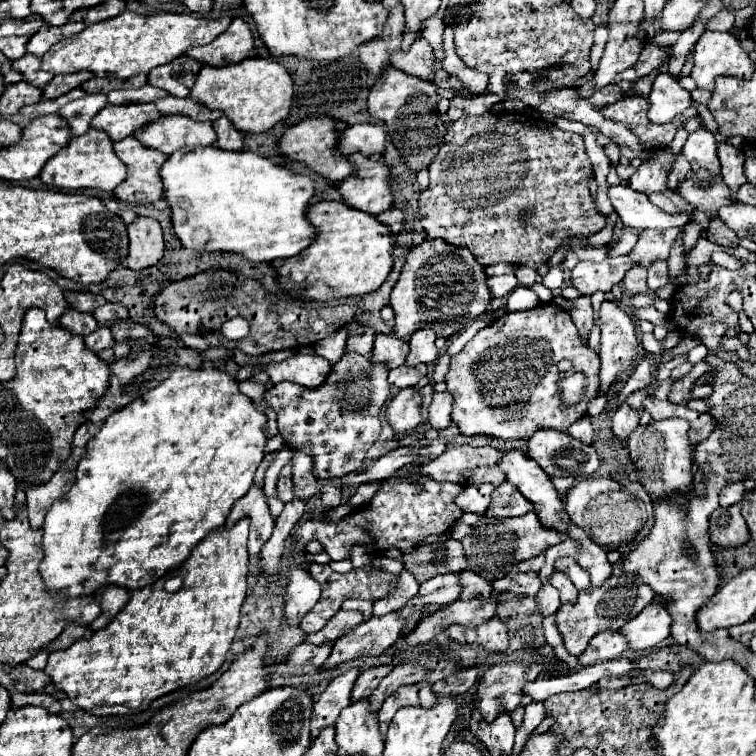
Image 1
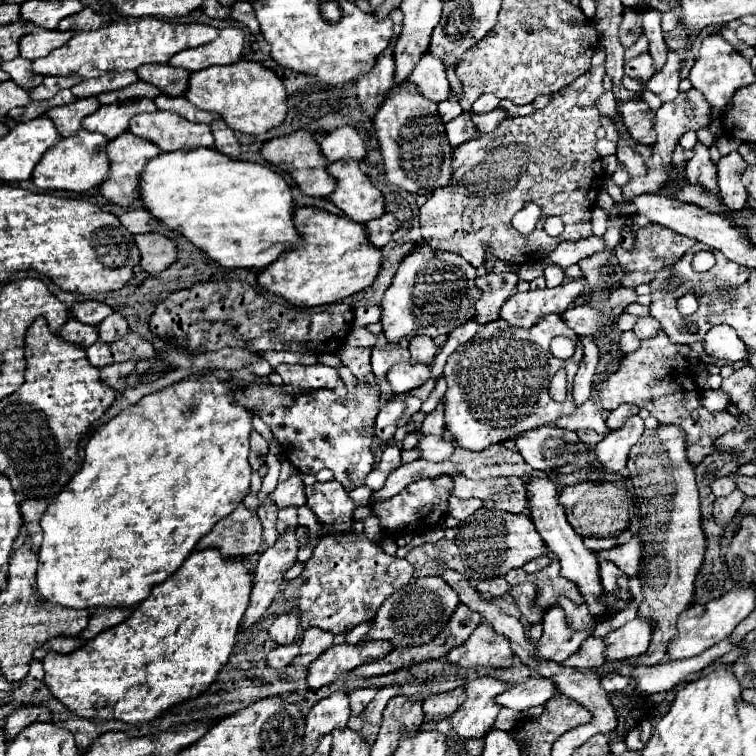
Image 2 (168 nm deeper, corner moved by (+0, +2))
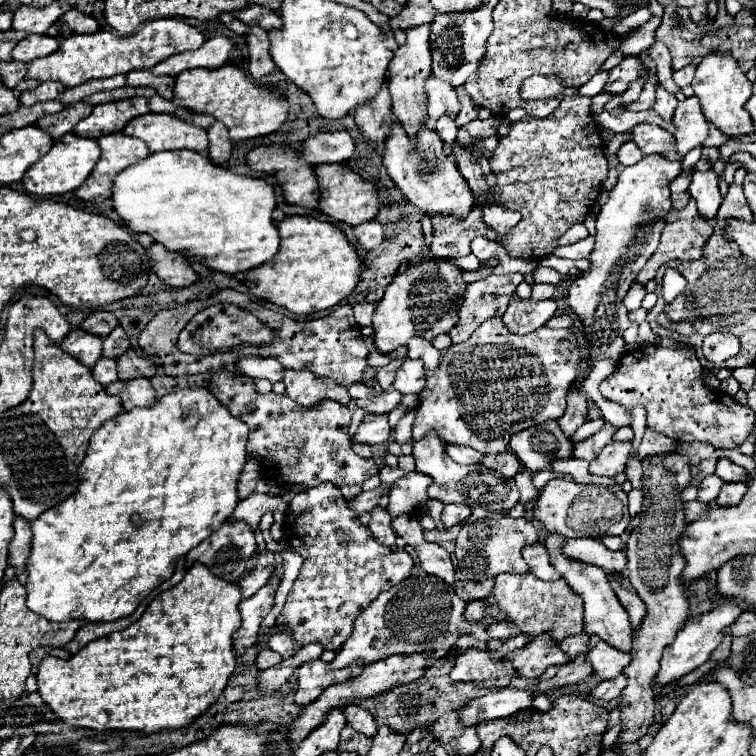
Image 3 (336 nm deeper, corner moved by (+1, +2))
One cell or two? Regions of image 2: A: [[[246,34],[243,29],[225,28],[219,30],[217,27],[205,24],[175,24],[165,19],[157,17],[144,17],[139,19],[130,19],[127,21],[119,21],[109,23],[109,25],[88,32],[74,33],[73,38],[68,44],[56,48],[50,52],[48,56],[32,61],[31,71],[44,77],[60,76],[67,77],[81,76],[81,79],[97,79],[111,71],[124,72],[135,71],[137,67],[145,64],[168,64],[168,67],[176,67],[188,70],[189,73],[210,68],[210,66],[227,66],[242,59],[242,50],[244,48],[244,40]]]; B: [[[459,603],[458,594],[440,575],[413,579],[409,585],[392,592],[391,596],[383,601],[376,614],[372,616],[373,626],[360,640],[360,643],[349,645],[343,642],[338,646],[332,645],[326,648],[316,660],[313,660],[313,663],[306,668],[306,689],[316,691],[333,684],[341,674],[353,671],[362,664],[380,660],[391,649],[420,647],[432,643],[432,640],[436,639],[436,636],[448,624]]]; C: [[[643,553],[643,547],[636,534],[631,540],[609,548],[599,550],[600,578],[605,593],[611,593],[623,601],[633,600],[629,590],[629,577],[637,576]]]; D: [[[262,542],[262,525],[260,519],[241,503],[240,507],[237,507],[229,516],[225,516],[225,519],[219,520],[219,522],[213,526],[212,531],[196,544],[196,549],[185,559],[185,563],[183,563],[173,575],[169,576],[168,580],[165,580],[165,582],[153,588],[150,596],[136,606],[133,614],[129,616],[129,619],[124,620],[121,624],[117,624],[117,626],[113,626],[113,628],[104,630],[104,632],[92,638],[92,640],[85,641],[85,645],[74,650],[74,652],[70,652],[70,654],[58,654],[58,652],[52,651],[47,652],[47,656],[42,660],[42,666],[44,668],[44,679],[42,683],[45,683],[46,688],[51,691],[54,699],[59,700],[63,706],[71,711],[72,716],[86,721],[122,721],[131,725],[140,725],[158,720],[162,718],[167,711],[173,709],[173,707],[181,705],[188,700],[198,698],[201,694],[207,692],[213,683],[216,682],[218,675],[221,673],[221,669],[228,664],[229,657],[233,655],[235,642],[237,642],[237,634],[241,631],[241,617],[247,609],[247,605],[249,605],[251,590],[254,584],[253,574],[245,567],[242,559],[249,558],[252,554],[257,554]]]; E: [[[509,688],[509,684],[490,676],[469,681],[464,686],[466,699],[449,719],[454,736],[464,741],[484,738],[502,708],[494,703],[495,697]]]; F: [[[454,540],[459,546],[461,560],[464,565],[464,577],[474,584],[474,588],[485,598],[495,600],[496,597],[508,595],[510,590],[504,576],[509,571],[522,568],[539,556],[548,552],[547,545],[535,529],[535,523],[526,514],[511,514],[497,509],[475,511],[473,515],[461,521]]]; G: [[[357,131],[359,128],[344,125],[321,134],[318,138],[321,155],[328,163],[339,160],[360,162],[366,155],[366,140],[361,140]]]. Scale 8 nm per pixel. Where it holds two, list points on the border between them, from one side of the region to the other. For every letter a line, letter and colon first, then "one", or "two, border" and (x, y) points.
A: two, border (220, 30), (211, 41), (196, 47), (181, 49), (165, 62)
B: two, border (360, 643), (369, 639), (385, 641), (392, 648)
C: two, border (600, 560), (606, 559), (610, 561), (628, 577)
D: two, border (195, 550), (211, 547), (224, 559), (241, 559)
E: one
F: two, border (503, 577), (491, 577), (474, 582)
G: one

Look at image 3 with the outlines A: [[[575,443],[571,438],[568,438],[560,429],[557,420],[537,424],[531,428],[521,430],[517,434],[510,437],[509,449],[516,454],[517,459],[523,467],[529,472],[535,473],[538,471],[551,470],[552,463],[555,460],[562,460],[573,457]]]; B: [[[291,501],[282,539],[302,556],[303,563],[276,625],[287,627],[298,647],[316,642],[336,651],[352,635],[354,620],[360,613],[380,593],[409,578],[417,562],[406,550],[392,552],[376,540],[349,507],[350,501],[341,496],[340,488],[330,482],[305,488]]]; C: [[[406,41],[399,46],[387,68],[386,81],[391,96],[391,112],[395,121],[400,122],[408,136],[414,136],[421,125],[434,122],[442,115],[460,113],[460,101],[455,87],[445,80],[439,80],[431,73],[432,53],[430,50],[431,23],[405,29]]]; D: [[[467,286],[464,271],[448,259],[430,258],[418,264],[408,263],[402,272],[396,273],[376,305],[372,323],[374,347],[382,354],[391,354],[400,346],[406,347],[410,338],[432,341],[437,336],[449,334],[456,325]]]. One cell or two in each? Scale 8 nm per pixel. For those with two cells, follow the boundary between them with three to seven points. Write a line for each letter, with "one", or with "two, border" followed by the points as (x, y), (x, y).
A: one
B: one
C: two, border (431, 73), (424, 81), (426, 116), (428, 120)
D: one

